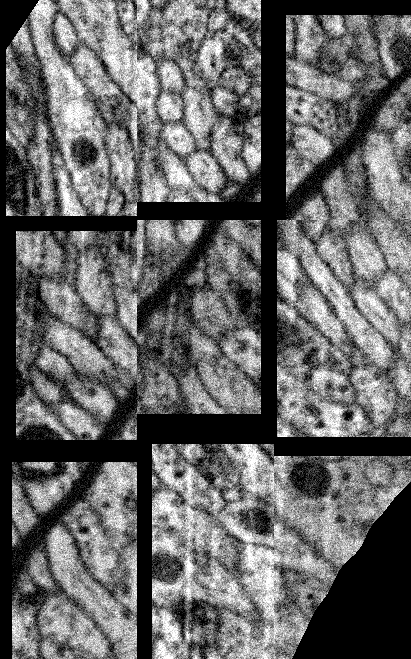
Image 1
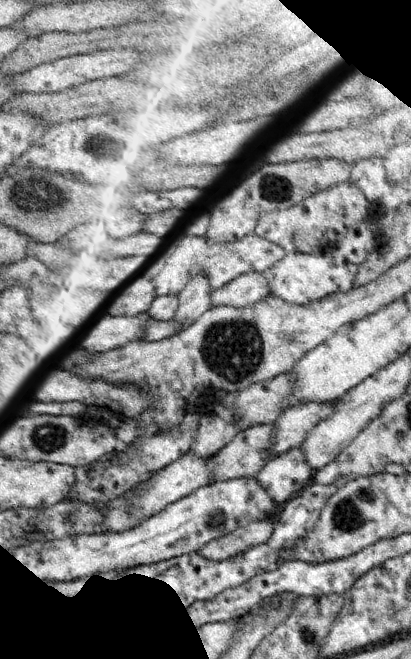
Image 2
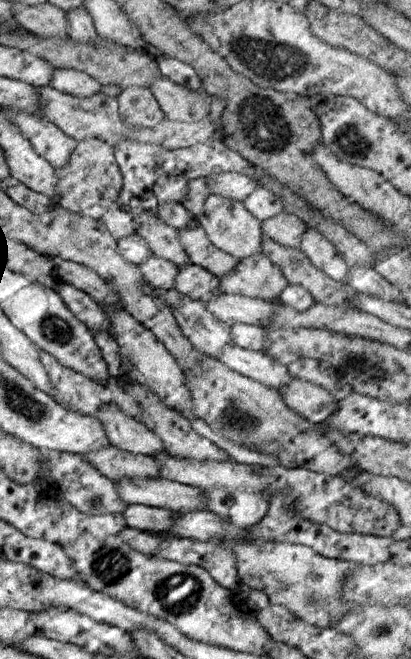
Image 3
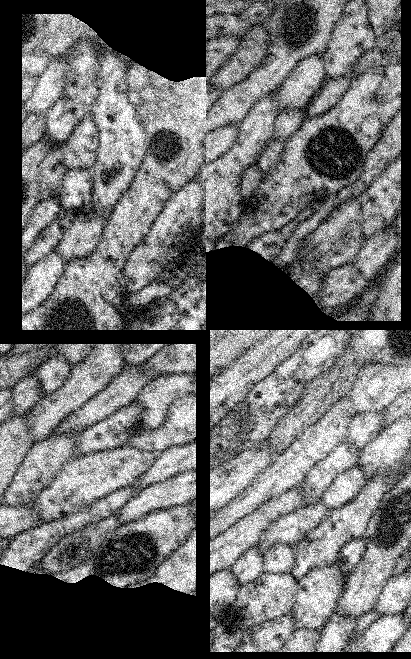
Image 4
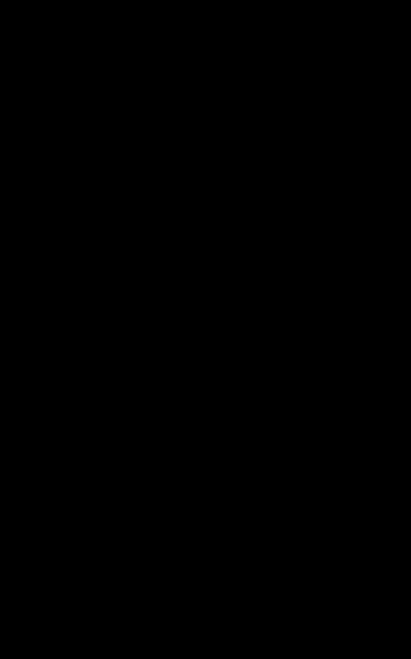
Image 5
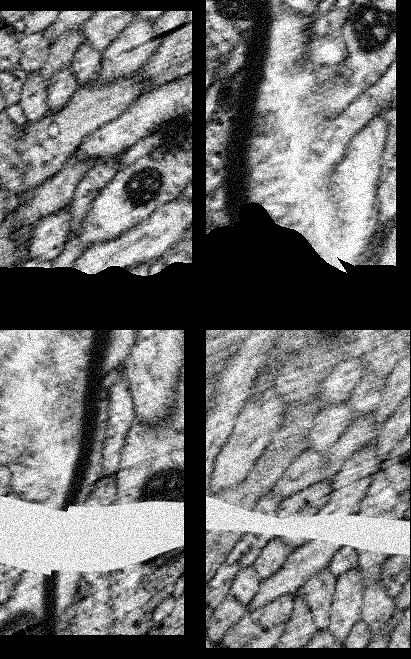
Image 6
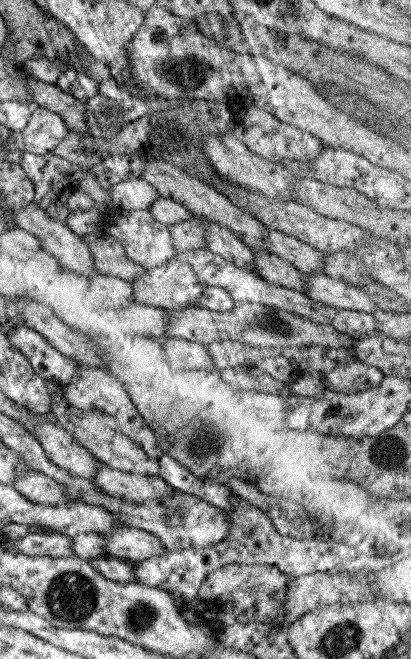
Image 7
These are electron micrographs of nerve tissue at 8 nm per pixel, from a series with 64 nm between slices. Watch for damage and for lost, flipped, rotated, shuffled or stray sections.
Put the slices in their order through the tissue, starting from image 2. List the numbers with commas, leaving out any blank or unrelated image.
2, 6, 3, 1, 7, 4

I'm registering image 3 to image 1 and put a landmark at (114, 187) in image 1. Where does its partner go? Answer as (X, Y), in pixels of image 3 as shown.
(103, 342)

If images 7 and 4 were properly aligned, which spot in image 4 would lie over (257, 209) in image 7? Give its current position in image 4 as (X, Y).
(285, 480)

